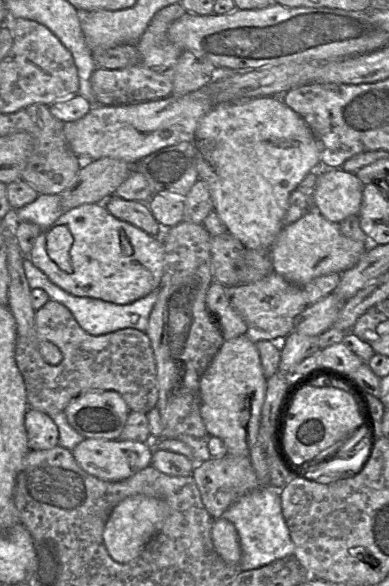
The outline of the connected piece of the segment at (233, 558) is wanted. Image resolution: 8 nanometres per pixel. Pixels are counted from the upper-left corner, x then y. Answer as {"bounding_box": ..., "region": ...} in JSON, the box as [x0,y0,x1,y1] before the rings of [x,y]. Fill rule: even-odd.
{"bounding_box":[211,517,241,565],"region":[[[223,517],[214,519],[211,537],[217,553],[228,563],[238,565],[241,559],[241,548],[234,524]]]}

